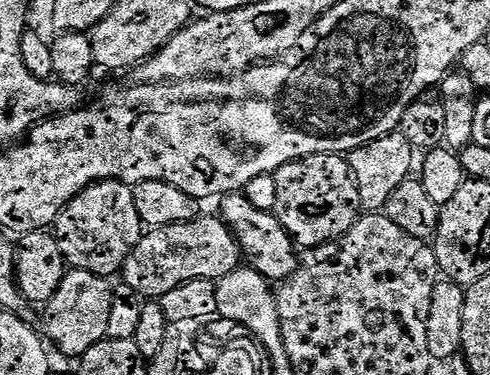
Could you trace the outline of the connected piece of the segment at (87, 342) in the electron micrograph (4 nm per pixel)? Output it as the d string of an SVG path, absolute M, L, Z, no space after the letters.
M84 267L65 270L62 285L58 285L56 292L46 301L48 312L44 315L47 338L52 338L64 351L76 351L77 356L86 354L95 343L100 343L108 335L110 305L114 305L116 296L114 283L99 275L96 272L99 270Z

